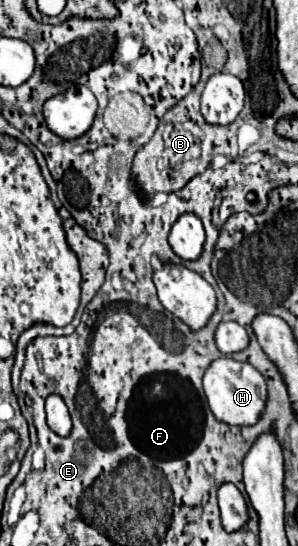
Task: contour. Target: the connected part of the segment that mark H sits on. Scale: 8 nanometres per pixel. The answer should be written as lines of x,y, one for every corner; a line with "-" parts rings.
222,356
212,360
212,364
204,372
204,392
208,398
208,406
212,414
226,424
234,426
252,426
264,410
266,404
266,382
262,374
248,362
234,360
230,356

